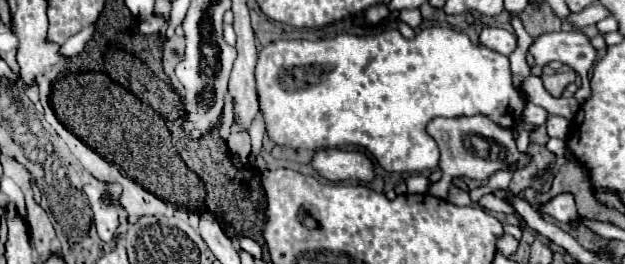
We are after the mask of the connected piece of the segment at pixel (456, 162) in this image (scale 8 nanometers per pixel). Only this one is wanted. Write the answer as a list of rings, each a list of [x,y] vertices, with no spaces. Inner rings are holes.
[[[459,116],[459,118],[433,118],[427,124],[427,134],[439,144],[440,160],[439,168],[443,170],[443,178],[439,182],[431,184],[431,194],[435,198],[445,199],[451,182],[455,178],[475,178],[475,180],[487,180],[497,170],[503,170],[511,164],[517,164],[517,168],[525,166],[529,162],[527,154],[519,154],[513,134],[505,128],[499,128],[493,120],[487,120],[487,116]],[[443,136],[449,136],[451,148],[445,144]]]

